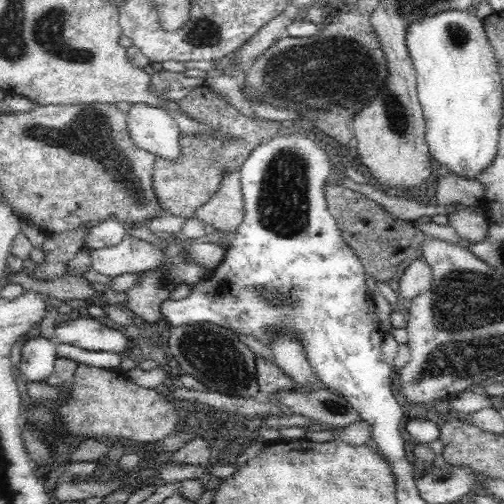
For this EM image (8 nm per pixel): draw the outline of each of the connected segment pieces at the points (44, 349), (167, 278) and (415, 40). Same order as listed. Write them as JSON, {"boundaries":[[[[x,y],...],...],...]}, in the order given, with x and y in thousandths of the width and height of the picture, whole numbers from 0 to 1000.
{"boundaries":[[[[83,665],[54,673],[42,692],[38,734],[46,756],[75,758],[99,746],[117,708],[111,675]]],[[[363,486],[359,488],[327,488],[327,510],[319,516],[313,530],[288,538],[288,546],[280,558],[266,567],[262,575],[250,579],[250,607],[268,627],[280,631],[288,645],[310,649],[319,631],[317,603],[321,595],[329,595],[333,587],[351,571],[351,565],[369,562],[373,565],[393,565],[399,560],[405,530],[377,522],[365,514]]],[[[937,18],[851,30],[812,50],[806,83],[825,143],[853,306],[905,349],[937,353],[984,312],[996,252],[994,149],[958,44]]]]}

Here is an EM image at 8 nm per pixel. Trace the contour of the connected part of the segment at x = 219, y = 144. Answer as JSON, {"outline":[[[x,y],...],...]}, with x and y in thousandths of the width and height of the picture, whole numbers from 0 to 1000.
{"outline":[[[397,171],[355,198],[355,214],[373,222],[389,242],[401,242],[425,258],[437,258],[440,266],[456,266],[460,278],[429,278],[429,274],[389,274],[359,264],[355,284],[359,306],[345,317],[308,313],[302,337],[302,377],[313,407],[321,407],[335,427],[361,431],[373,437],[407,401],[413,401],[421,385],[433,377],[440,349],[452,337],[476,331],[488,313],[532,274],[542,274],[552,262],[554,244],[534,238],[492,238],[472,218],[456,214],[448,202],[440,202],[417,175]]]}

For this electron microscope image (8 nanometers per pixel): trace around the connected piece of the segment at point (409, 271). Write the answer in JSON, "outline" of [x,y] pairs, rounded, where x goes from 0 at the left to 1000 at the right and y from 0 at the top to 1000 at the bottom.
{"outline":[[[817,510],[813,524],[790,556],[790,587],[821,595],[839,577],[849,577],[857,562],[853,526],[837,514]]]}

